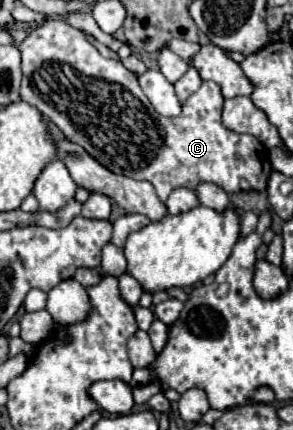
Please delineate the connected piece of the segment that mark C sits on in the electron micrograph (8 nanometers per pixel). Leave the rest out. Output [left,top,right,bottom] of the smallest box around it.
[18,19,272,201]

